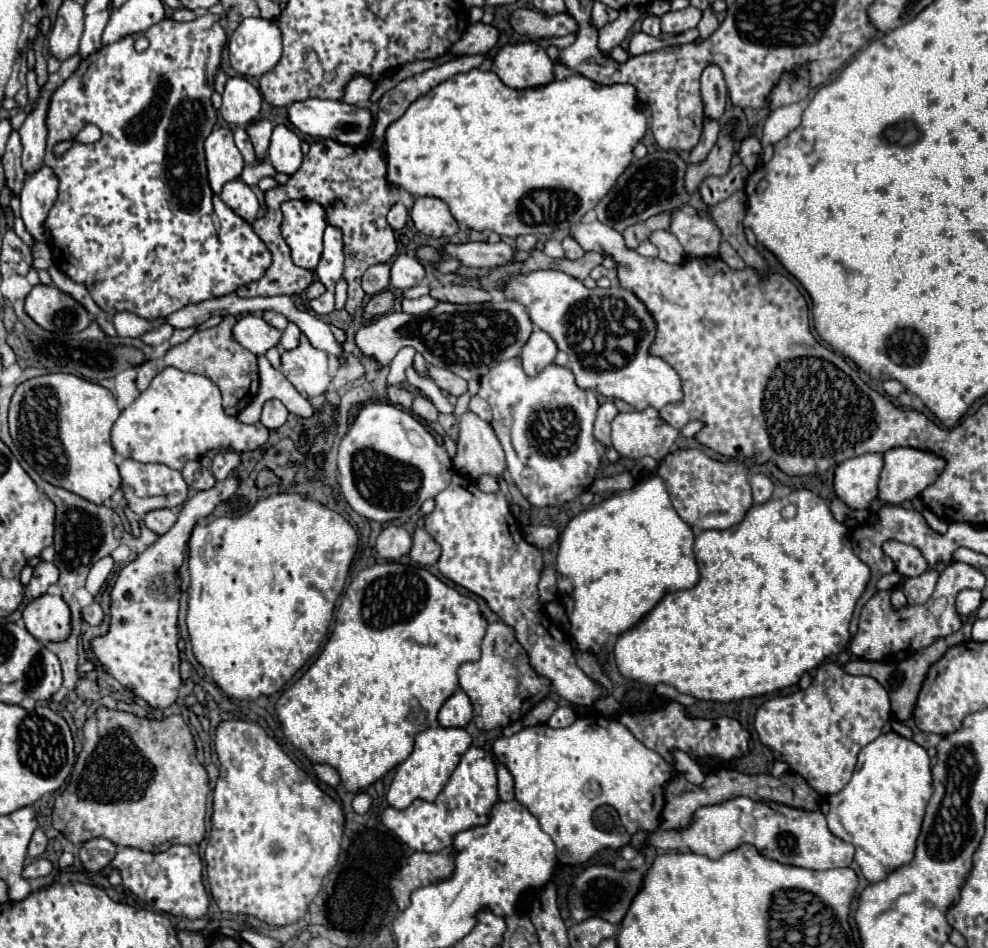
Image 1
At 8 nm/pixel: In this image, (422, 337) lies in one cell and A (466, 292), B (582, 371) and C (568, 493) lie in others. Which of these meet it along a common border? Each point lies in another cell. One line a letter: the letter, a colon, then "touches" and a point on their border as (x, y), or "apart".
A: touches (467, 303)
B: touches (521, 306)
C: touches (500, 362)

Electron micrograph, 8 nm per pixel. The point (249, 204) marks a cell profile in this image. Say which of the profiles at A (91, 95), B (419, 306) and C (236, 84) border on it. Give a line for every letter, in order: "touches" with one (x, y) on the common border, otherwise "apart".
A: touches (228, 207)
B: apart
C: apart

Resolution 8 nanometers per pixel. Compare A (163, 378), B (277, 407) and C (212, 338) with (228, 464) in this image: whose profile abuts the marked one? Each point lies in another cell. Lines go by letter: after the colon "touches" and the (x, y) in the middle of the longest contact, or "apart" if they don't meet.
A: touches (226, 449)
B: apart
C: apart

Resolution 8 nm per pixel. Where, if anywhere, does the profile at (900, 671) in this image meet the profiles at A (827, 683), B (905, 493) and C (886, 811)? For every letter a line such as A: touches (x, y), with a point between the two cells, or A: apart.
A: touches (876, 681)
B: apart
C: touches (897, 718)

